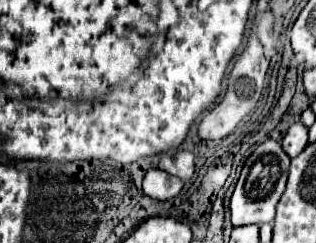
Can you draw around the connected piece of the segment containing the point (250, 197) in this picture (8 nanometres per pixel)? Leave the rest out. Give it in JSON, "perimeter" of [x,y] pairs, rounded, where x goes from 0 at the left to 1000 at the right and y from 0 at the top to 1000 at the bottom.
{"perimeter":[[[842,572],[829,597],[804,613],[804,630],[778,654],[759,737],[747,753],[734,827],[728,827],[728,877],[734,877],[734,926],[766,934],[766,926],[829,926],[829,918],[861,918],[873,885],[873,844],[905,778],[905,737],[911,737],[911,687],[918,687],[918,646],[892,630],[892,605],[867,572]]]}

